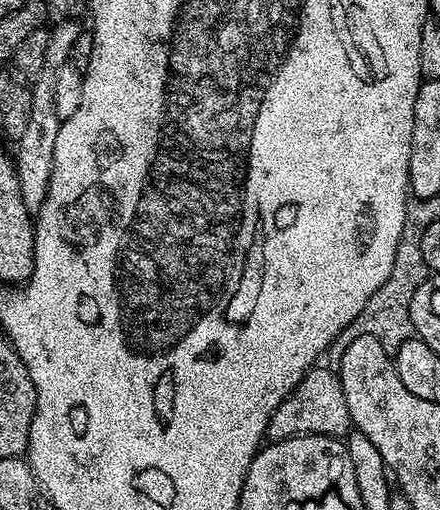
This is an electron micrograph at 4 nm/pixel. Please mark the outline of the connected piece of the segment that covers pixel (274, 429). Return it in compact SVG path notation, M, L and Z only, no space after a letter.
M314 365L307 371L303 380L275 408L271 420L265 429L265 437L269 442L278 442L284 438L292 438L294 434L318 434L338 440L344 439L351 427L351 412L347 408L347 396L343 396L343 384L340 377L324 365Z

